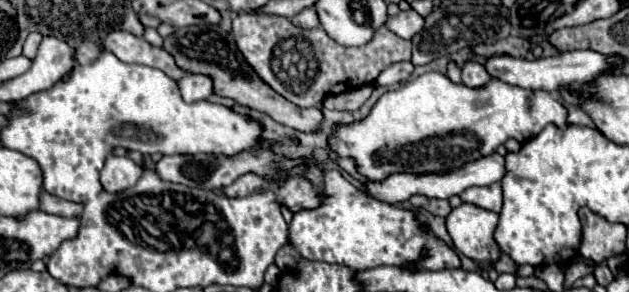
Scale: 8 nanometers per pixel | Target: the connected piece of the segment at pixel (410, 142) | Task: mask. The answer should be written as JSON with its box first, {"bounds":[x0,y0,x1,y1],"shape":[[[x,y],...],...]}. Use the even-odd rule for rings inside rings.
{"bounds":[331,71,567,179],"shape":[[[433,71],[395,91],[383,93],[363,121],[337,129],[331,147],[339,157],[351,157],[357,171],[369,179],[383,179],[397,171],[437,173],[485,157],[509,137],[523,143],[549,123],[565,127],[565,117],[567,111],[561,101],[555,101],[545,91],[521,89],[499,79],[491,79],[487,87],[469,89]],[[397,153],[405,153],[403,163],[397,159]]]}

